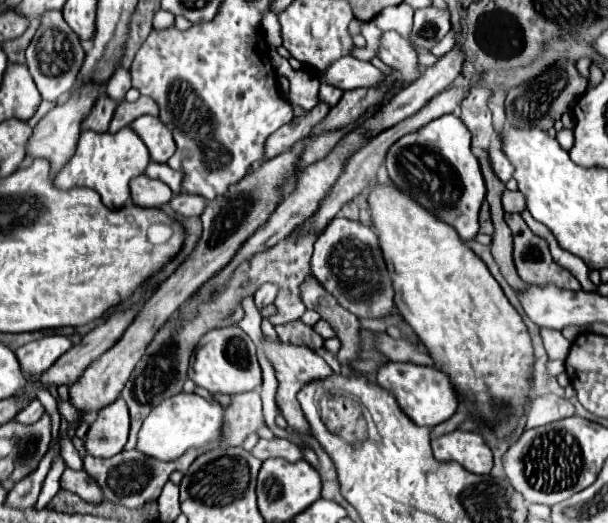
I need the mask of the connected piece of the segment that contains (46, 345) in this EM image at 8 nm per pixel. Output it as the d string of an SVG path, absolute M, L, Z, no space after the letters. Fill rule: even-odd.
M48 334L40 340L28 342L22 348L16 350L16 356L20 360L22 370L30 374L46 372L66 350L70 350L72 342L68 336L62 334Z

